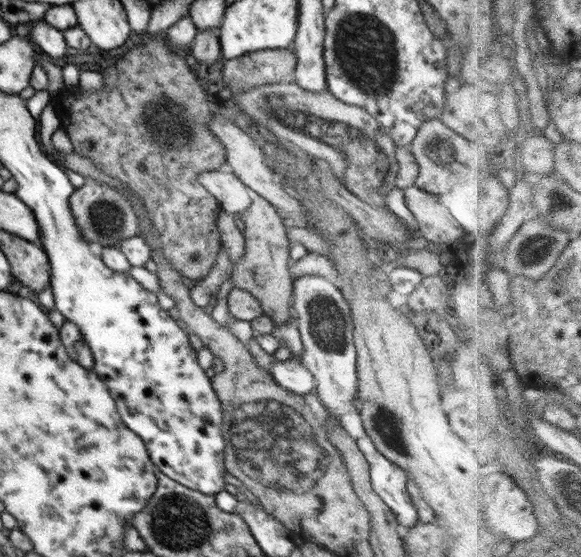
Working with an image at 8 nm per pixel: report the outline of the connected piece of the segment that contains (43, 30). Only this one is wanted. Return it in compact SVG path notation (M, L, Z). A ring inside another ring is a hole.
M44 20L32 22L32 24L30 24L30 32L28 32L26 25L18 28L17 31L32 38L38 50L49 59L64 59L67 55L66 50L68 50L69 46L66 44L63 31L53 26L48 26ZM24 30L26 30L26 32L24 32Z

